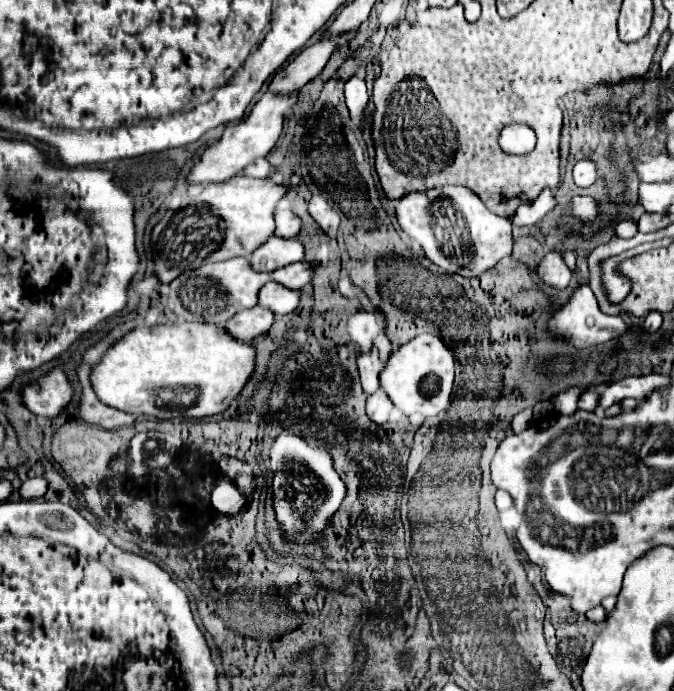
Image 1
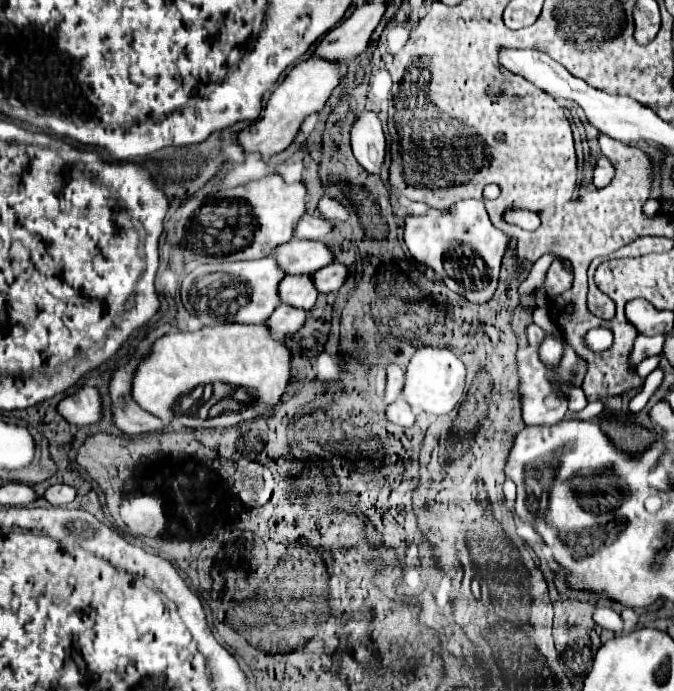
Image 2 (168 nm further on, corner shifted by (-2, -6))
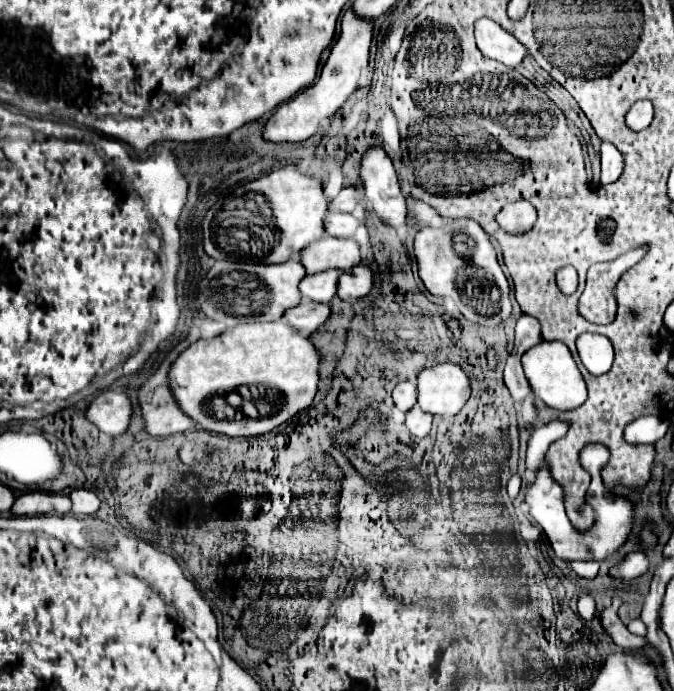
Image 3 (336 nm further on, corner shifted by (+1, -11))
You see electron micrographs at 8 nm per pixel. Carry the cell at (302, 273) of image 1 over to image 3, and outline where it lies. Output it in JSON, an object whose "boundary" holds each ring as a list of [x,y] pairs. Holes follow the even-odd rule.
{"boundary":[[[365,265],[361,267],[353,267],[347,269],[339,275],[337,279],[337,297],[339,299],[347,299],[347,297],[365,297],[373,287],[371,281],[371,269],[367,269]]]}

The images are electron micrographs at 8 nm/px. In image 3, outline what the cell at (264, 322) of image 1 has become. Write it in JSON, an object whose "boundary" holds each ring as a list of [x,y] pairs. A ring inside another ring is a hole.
{"boundary":[[[303,299],[297,307],[291,307],[283,313],[283,319],[303,335],[311,335],[329,319],[329,305]]]}

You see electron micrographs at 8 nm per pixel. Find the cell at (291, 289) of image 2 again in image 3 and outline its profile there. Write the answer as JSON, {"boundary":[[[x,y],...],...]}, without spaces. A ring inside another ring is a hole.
{"boundary":[[[323,271],[315,275],[307,275],[299,283],[299,291],[303,297],[317,301],[317,303],[329,303],[335,297],[335,283],[337,283],[339,271]]]}

